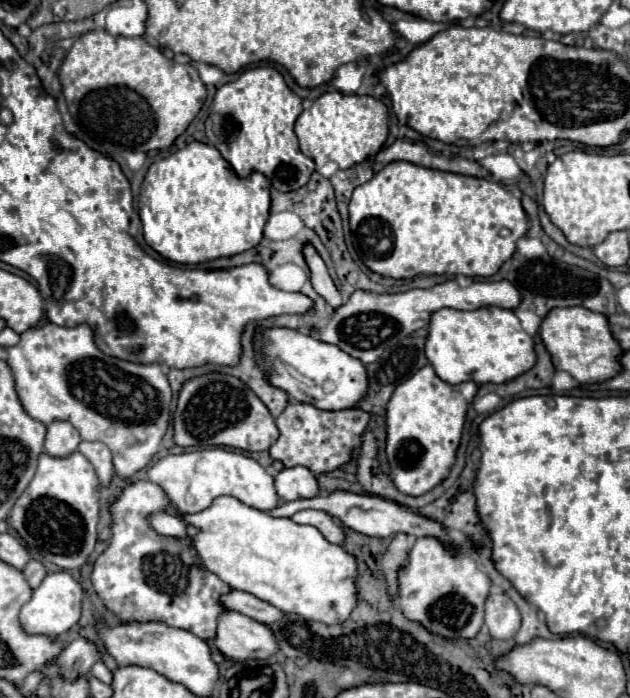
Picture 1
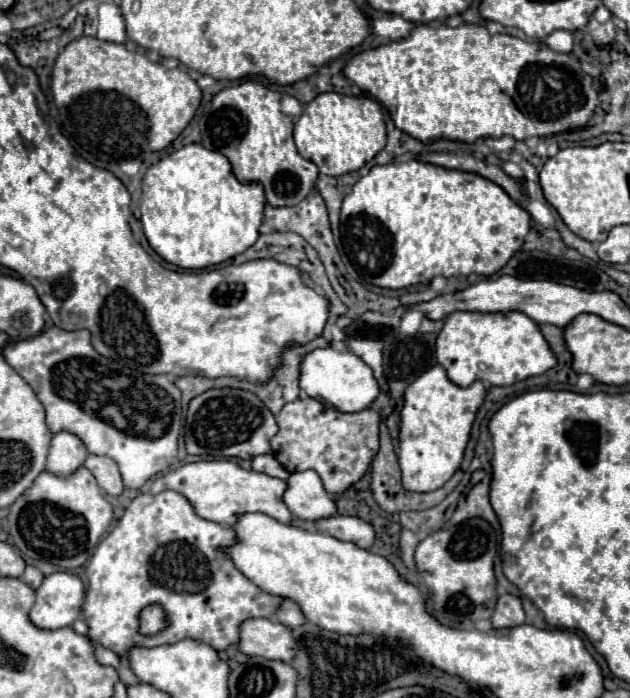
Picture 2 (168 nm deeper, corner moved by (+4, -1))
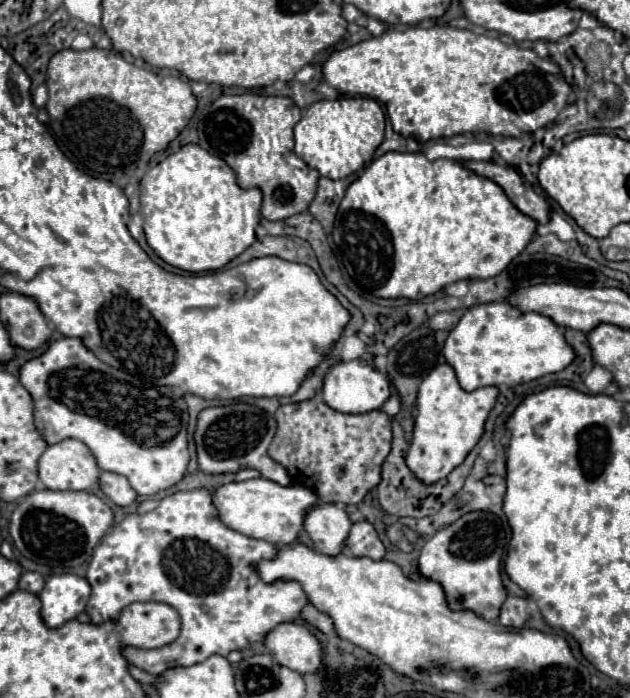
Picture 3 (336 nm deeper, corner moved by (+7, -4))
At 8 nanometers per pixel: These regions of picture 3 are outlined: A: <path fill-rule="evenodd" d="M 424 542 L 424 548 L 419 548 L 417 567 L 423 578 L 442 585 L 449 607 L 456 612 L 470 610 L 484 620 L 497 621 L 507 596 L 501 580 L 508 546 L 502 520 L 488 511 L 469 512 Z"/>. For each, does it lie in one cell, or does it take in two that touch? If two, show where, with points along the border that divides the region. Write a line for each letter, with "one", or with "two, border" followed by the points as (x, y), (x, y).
A: one

